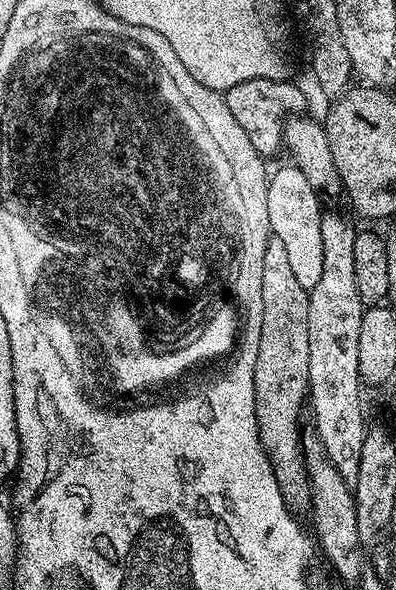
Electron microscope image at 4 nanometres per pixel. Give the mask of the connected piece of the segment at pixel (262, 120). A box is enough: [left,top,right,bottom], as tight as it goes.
[225,79,307,159]

